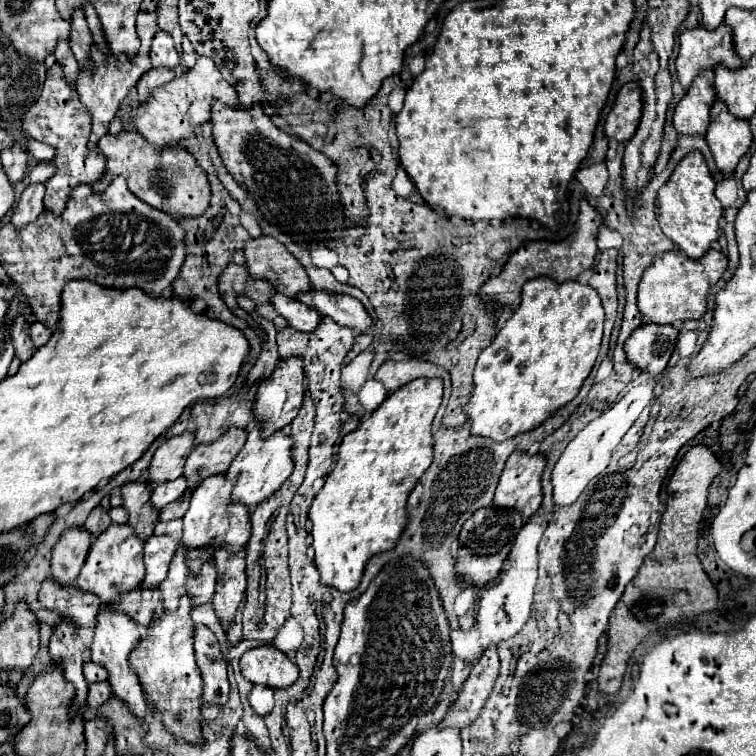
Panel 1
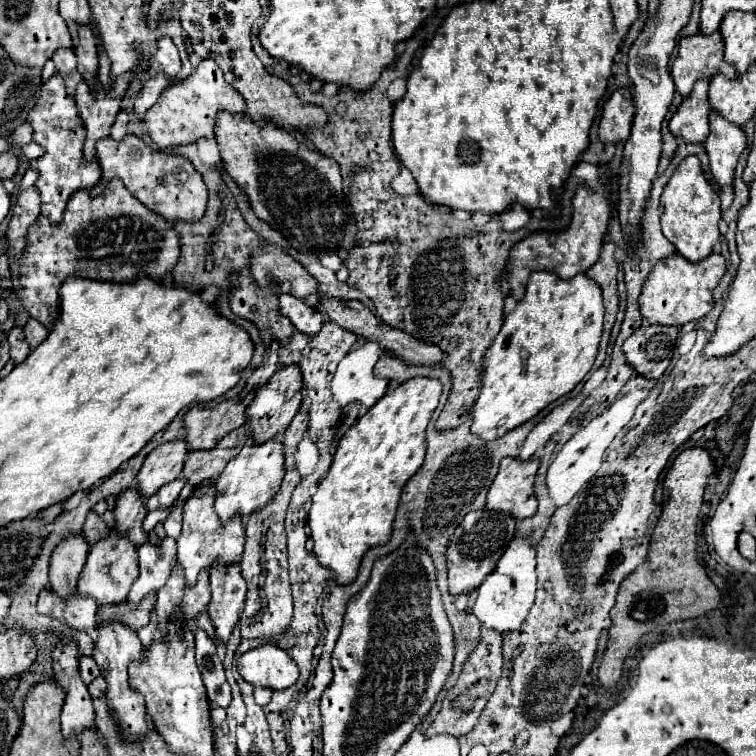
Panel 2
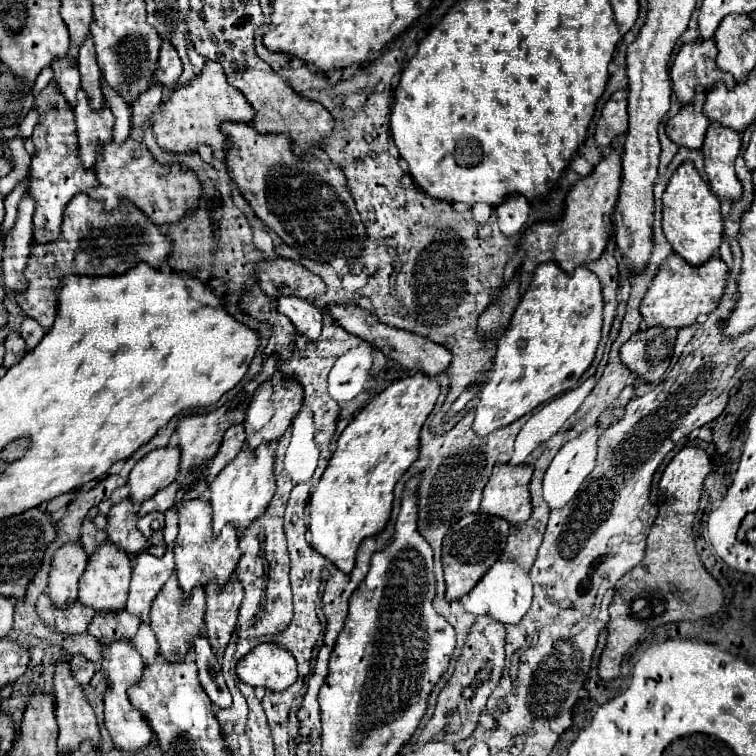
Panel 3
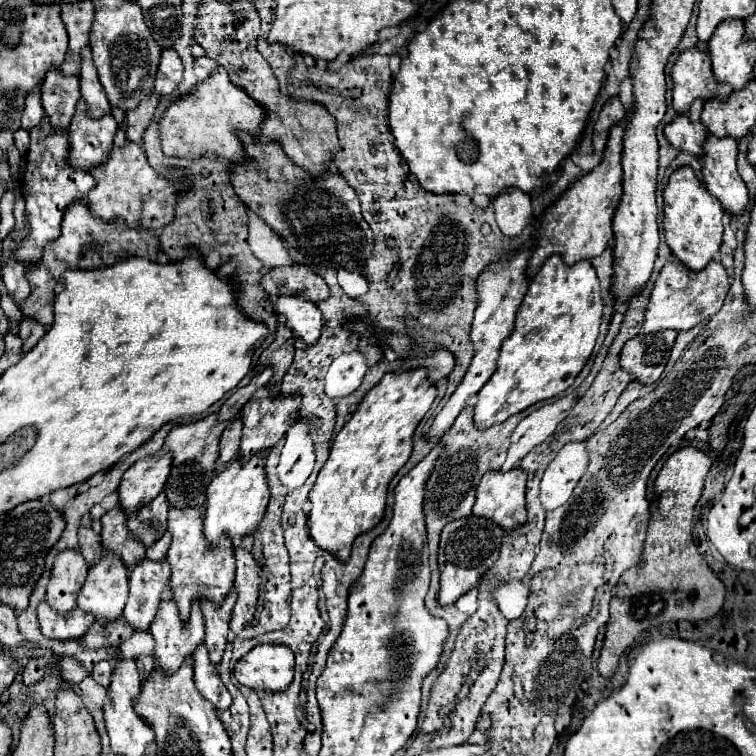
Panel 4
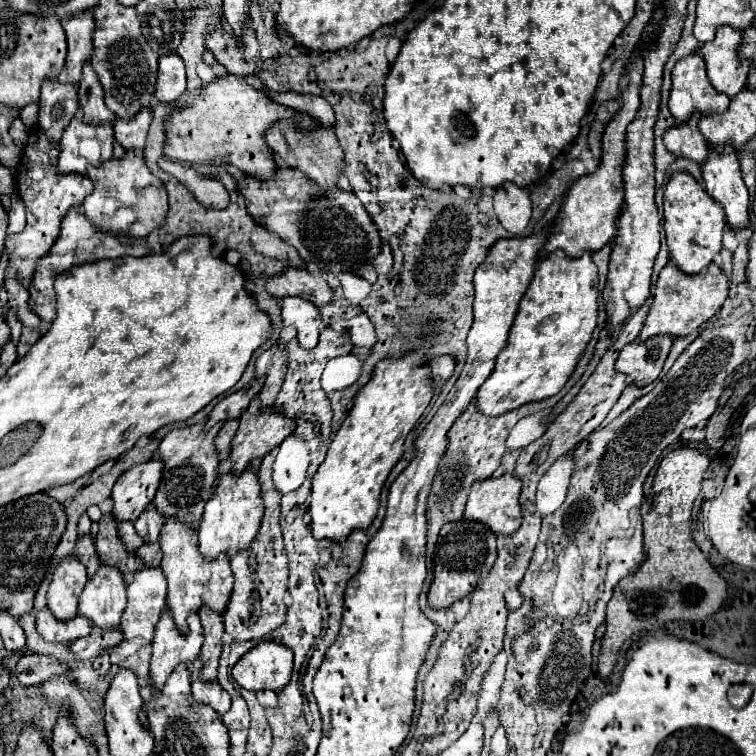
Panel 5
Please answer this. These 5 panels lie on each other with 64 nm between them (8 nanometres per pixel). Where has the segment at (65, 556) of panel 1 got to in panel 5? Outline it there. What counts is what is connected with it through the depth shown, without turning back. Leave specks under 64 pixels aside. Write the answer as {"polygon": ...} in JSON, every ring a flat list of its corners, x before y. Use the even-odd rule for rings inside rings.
{"polygon":[[72,554,64,558,56,572,52,574,52,582,48,588,48,608,60,620,68,620,76,616,78,596,86,584,86,566]]}

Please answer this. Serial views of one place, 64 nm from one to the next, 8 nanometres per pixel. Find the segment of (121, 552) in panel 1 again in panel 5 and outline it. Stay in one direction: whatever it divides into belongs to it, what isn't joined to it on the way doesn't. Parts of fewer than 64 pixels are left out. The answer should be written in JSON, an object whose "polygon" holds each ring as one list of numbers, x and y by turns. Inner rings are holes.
{"polygon":[[102,564,98,572,86,582,78,600,78,612,92,620,92,624,98,628,118,628,124,608,124,576,116,566]]}

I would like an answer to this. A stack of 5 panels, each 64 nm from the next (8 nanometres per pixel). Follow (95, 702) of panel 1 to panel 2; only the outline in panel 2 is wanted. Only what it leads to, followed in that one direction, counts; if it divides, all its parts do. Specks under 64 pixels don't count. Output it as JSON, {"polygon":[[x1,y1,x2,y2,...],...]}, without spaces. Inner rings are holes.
{"polygon":[[98,676,96,680,92,680,88,684,88,688,90,688,90,696,92,698,104,698,104,694,106,694,106,680,102,676]]}

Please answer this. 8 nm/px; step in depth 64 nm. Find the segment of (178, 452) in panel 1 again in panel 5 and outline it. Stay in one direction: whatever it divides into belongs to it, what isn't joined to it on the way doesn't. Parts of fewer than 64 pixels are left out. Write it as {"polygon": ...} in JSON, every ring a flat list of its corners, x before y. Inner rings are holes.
{"polygon":[[156,458,132,466,118,478,112,490,114,500,112,514,116,516,118,522,124,520,134,522,140,516,140,512,154,500,154,494,160,486,162,470,164,462]]}

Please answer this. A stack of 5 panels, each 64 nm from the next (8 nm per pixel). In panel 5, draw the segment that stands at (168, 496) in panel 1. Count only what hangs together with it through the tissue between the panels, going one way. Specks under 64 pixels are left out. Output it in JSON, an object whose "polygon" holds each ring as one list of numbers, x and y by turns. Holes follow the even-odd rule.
{"polygon":[[148,504,148,508,142,512,142,516,134,522,138,534,146,540,146,542,156,542,160,536,160,530,164,526,164,516,156,510,156,504]]}

